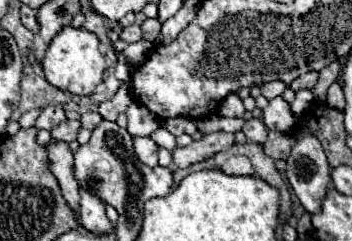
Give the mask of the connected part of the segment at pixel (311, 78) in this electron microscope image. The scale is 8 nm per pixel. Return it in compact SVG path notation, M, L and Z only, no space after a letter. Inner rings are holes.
M309 71L309 73L301 75L301 77L297 77L289 87L291 87L293 91L299 91L299 89L303 89L303 87L313 89L313 85L317 83L317 79L319 79L319 73L317 73L317 71Z

